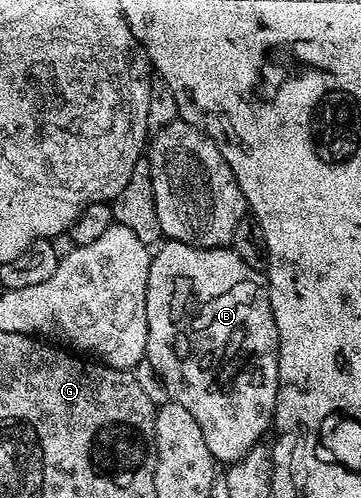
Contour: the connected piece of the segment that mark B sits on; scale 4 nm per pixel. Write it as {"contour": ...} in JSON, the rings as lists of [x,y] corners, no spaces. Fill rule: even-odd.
{"contour":[[[167,240],[158,245],[157,251],[151,257],[149,266],[149,282],[145,294],[145,314],[147,315],[147,355],[146,363],[151,363],[153,371],[159,375],[163,388],[168,392],[174,403],[185,406],[193,418],[197,418],[197,426],[201,426],[201,434],[205,434],[205,443],[209,446],[209,454],[213,454],[216,462],[223,466],[230,466],[236,460],[240,460],[253,445],[260,443],[263,436],[268,435],[273,424],[275,414],[275,399],[279,389],[279,335],[277,334],[277,322],[273,318],[273,306],[271,305],[271,290],[267,283],[267,277],[263,272],[253,270],[253,266],[245,266],[241,258],[230,246],[221,248],[198,248],[189,246],[185,242]]]}

